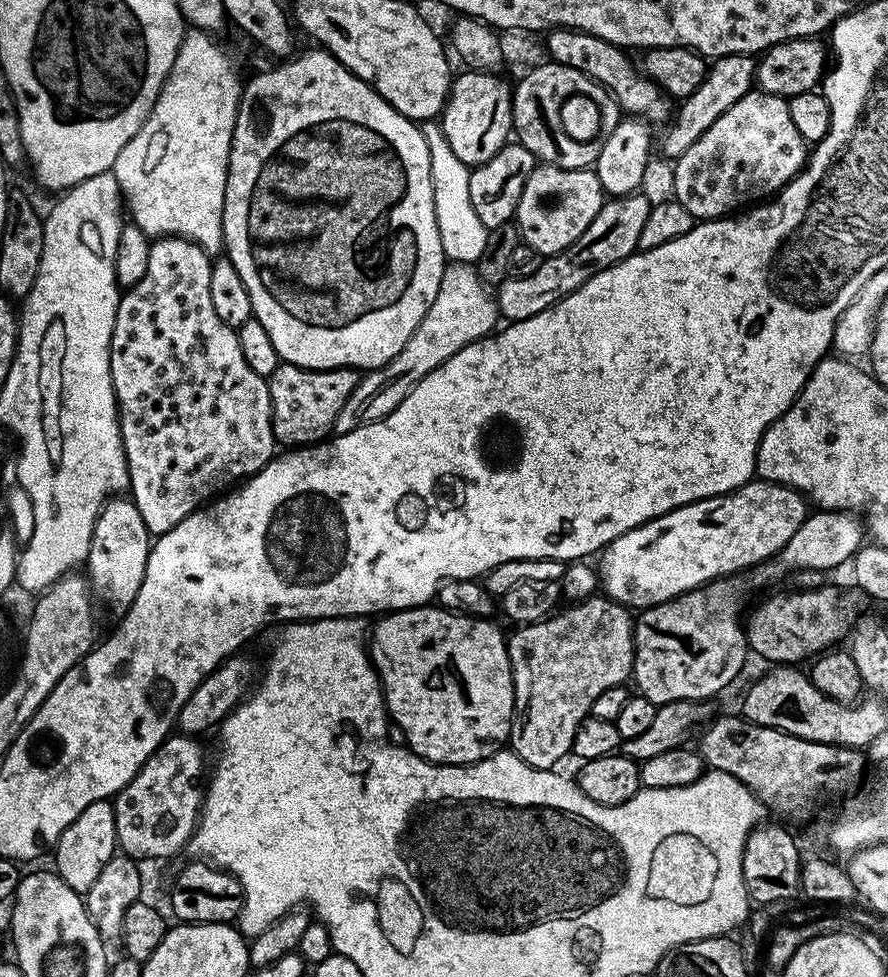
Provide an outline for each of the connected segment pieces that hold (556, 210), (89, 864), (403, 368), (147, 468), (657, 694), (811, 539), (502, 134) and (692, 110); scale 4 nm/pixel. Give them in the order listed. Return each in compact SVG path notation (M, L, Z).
M540 164L532 169L526 178L522 198L516 207L514 223L519 228L519 239L527 247L546 256L553 256L555 252L566 250L582 233L588 229L590 222L604 205L606 193L599 184L599 178L591 167L586 168L559 168L553 164Z
M99 800L90 802L70 826L58 838L54 846L56 852L56 865L54 871L57 876L70 886L70 890L81 894L90 890L94 882L98 879L98 874L102 874L102 869L106 867L106 862L110 862L112 856L117 855L118 845L116 843L116 827L114 826L114 810L112 800Z
M460 261L447 263L442 282L438 282L438 294L434 294L434 302L430 302L430 310L426 310L426 318L418 322L418 330L410 334L406 346L402 346L386 366L373 368L357 379L356 389L350 398L346 398L346 406L342 406L338 414L335 431L349 432L386 418L399 406L402 398L410 394L412 387L430 374L430 370L438 370L446 358L454 358L458 350L470 346L475 340L493 335L496 320L498 309L493 293L481 281L475 267Z
M161 236L150 243L146 274L142 274L140 281L121 295L120 304L116 308L110 342L110 378L116 395L116 409L120 411L120 433L128 463L130 498L138 506L138 514L142 514L142 522L146 522L146 530L153 537L174 530L174 526L178 526L182 518L186 518L197 508L204 507L213 498L239 485L249 476L261 472L278 452L276 435L272 429L272 403L267 379L254 374L254 370L246 366L237 329L226 326L226 322L222 322L222 318L218 318L218 313L214 311L214 301L210 299L211 273L212 260L209 253L199 248L193 240L183 240L180 236Z
M721 578L712 581L710 584L705 584L702 588L695 588L681 596L675 596L672 600L662 602L653 608L645 608L635 617L634 627L632 629L632 676L638 687L639 695L650 698L650 702L654 702L658 706L661 704L669 704L675 700L699 700L701 702L711 701L711 696L719 694L723 688L728 688L736 680L736 675L744 668L744 659L750 656L748 646L748 634L746 624L742 617L745 615L744 603L748 600L748 584L744 578Z
M816 510L798 526L798 534L786 542L778 558L751 569L750 576L756 584L768 584L776 580L787 568L809 568L812 572L828 572L839 564L847 565L860 551L866 540L866 528L851 512Z
M464 70L452 81L442 113L444 137L463 164L490 162L509 143L512 127L513 89L491 71Z
M751 55L715 57L705 71L704 80L698 86L698 90L694 90L694 94L690 94L685 100L679 101L680 109L677 110L676 117L673 118L672 125L669 126L668 133L664 136L665 154L672 156L671 158L679 158L682 154L686 154L686 150L690 150L690 146L694 142L698 142L698 138L702 138L702 134L706 134L706 130L710 130L710 126L714 126L714 122L718 122L718 118L722 118L722 114L726 114L726 110L730 110L730 106L734 106L734 102L738 102L738 98L753 91L756 65L757 61Z

